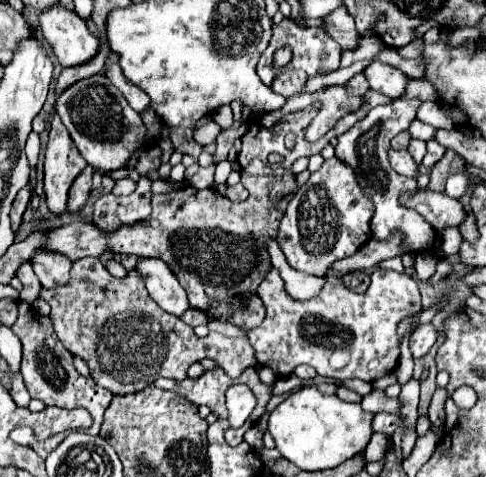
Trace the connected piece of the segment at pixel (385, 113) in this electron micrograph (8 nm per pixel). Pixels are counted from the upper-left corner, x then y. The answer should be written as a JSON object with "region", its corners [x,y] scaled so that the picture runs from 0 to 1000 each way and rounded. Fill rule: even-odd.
{"region":[[[821,208],[821,212],[809,212],[788,224],[767,224],[743,254],[735,254],[718,275],[710,275],[702,287],[693,287],[693,308],[689,308],[689,325],[702,338],[714,338],[714,346],[722,346],[722,354],[730,354],[739,392],[747,396],[747,405],[755,405],[755,413],[763,413],[763,421],[772,430],[772,451],[763,459],[767,497],[788,505],[788,501],[800,501],[805,488],[821,484],[829,493],[825,518],[846,522],[846,530],[870,530],[874,522],[891,522],[895,505],[899,505],[899,488],[895,488],[895,480],[887,480],[887,472],[879,463],[870,463],[870,455],[862,447],[825,430],[821,413],[829,405],[854,405],[858,379],[821,371],[800,350],[796,321],[800,321],[805,291],[842,266],[842,258],[854,249],[854,233],[862,220],[866,220],[862,208],[846,208],[846,212]]]}

